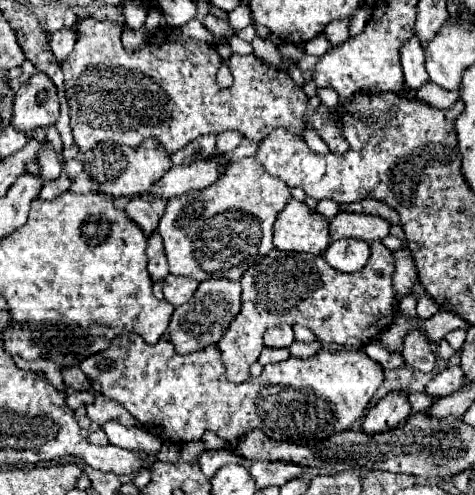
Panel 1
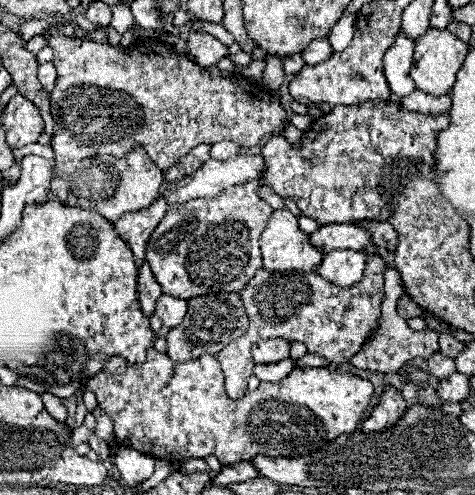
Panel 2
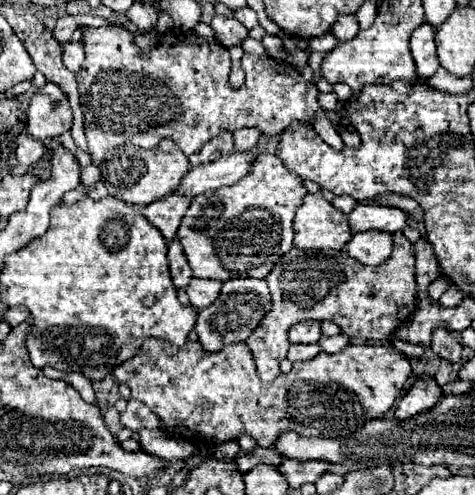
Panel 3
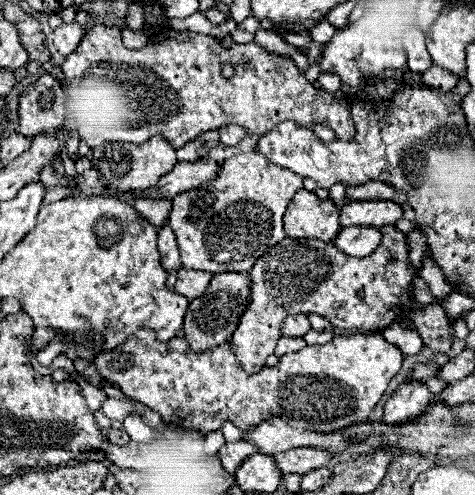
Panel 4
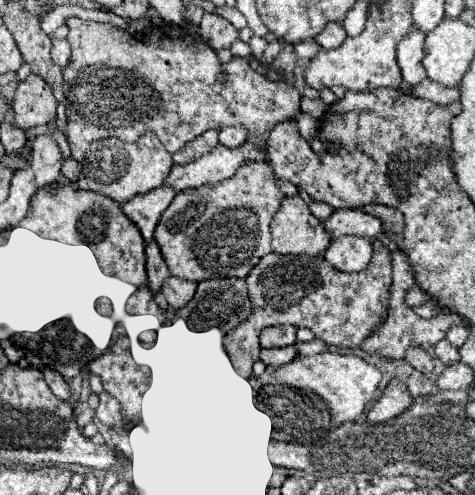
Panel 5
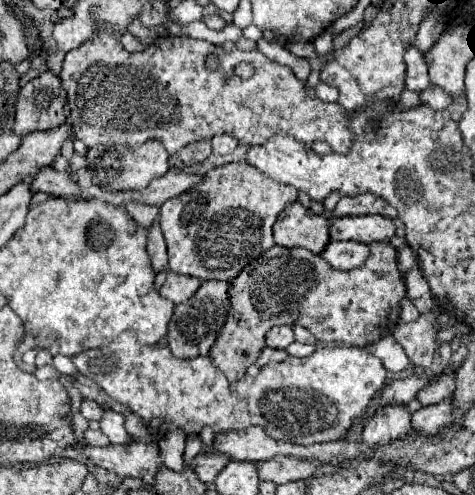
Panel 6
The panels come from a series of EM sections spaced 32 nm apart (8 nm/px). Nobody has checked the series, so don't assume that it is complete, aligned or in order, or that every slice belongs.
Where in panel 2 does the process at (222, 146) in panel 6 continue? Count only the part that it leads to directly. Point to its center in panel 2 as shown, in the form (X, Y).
(228, 149)

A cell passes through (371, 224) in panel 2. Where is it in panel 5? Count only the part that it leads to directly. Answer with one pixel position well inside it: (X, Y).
(392, 220)

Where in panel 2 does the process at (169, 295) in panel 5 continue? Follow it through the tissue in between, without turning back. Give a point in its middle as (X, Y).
(172, 311)

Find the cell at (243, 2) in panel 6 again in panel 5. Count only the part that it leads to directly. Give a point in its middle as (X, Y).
(238, 20)

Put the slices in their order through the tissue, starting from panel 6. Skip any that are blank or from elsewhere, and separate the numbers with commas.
6, 4, 1, 3, 5, 2

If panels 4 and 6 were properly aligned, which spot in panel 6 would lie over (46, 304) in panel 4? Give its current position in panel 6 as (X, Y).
(32, 302)

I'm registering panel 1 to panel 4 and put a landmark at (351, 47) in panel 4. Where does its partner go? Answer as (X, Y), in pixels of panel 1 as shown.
(350, 61)

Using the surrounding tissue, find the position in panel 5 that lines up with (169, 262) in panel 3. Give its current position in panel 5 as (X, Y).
(146, 259)

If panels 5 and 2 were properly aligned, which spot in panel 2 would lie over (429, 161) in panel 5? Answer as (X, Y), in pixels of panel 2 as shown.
(419, 174)

